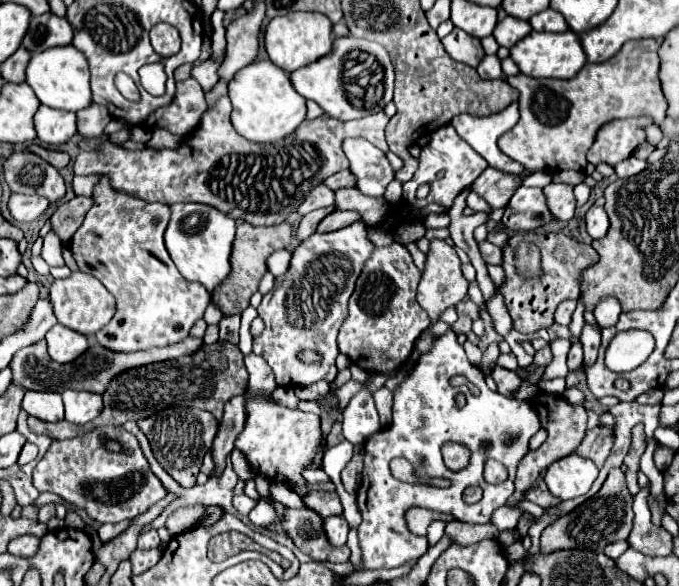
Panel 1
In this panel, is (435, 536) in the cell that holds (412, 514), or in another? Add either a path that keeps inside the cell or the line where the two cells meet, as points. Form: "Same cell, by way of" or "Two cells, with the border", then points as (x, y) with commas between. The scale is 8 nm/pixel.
Two cells, with the border (426, 537), (428, 527), (431, 525), (431, 522), (433, 520), (443, 519), (446, 520), (448, 523)

